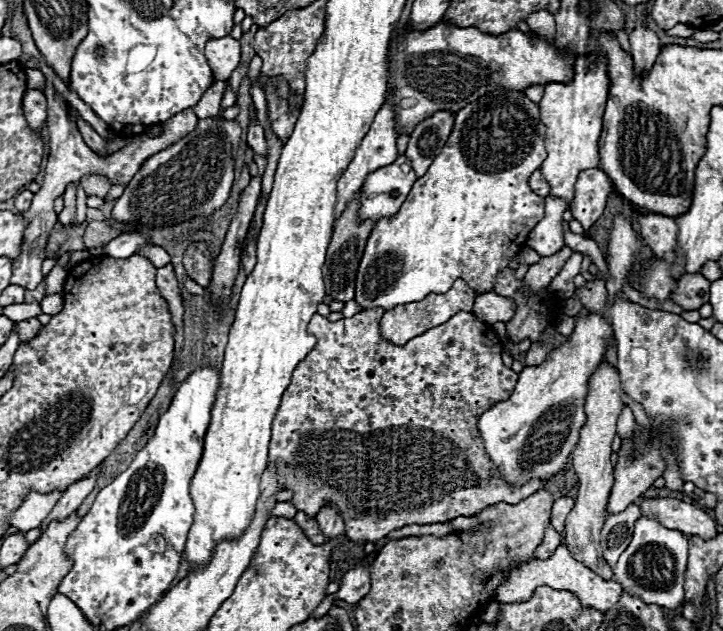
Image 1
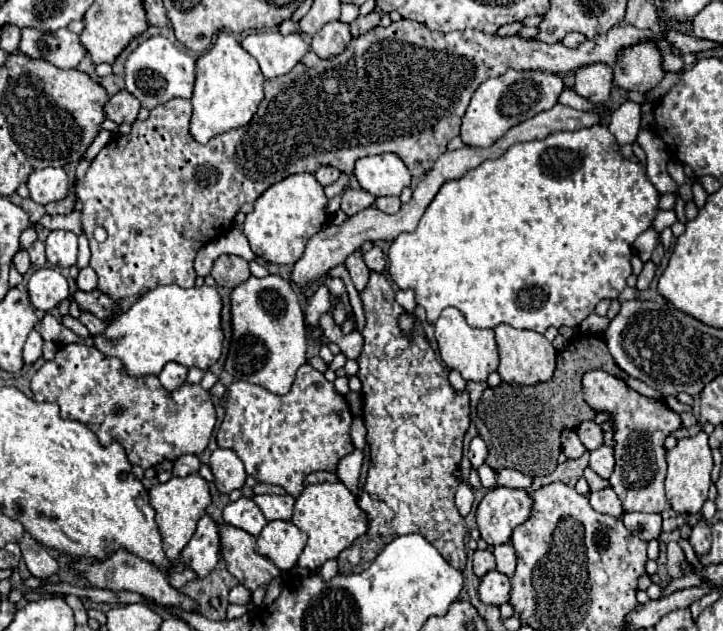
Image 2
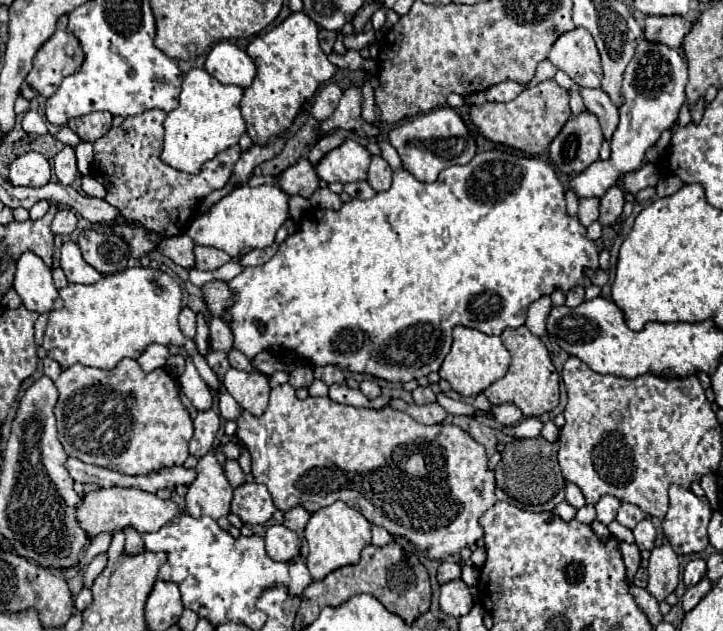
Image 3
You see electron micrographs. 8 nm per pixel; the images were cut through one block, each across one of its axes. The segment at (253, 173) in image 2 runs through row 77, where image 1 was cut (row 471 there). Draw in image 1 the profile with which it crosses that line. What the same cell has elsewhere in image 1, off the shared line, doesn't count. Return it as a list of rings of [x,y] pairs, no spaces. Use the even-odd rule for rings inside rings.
[[[370,308],[370,310],[358,312],[350,318],[342,318],[338,322],[330,322],[326,316],[314,314],[308,324],[308,332],[316,336],[316,346],[296,366],[290,386],[282,394],[278,412],[272,422],[272,440],[270,440],[270,458],[268,458],[270,462],[274,462],[278,466],[278,480],[282,484],[282,488],[296,492],[296,502],[294,502],[296,508],[306,512],[308,516],[316,516],[318,510],[322,508],[322,504],[326,504],[326,500],[330,500],[342,512],[342,518],[346,522],[346,534],[352,542],[376,542],[376,540],[384,538],[386,534],[390,534],[392,530],[398,530],[408,524],[438,524],[438,522],[448,522],[458,516],[472,516],[488,506],[498,504],[498,502],[516,504],[516,502],[532,496],[534,492],[542,490],[546,480],[528,480],[526,484],[518,486],[518,484],[508,484],[506,480],[502,480],[502,476],[498,476],[498,472],[492,474],[494,464],[490,464],[490,458],[486,456],[486,450],[482,448],[482,438],[478,436],[478,416],[482,416],[482,412],[486,412],[486,408],[492,408],[494,404],[506,400],[518,382],[518,374],[502,364],[502,358],[500,358],[502,344],[496,336],[494,328],[490,324],[478,320],[470,312],[458,312],[446,324],[428,328],[424,334],[408,340],[406,346],[396,346],[390,340],[382,338],[382,332],[380,332],[382,314],[384,314],[382,308]]]

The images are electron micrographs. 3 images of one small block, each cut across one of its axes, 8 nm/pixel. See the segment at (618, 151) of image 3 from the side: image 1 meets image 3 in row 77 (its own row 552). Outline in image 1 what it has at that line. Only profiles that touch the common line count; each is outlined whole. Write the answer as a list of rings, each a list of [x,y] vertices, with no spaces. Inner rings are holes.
[[[640,516],[634,526],[632,542],[626,548],[626,552],[622,552],[614,568],[614,578],[624,590],[640,596],[646,604],[678,608],[684,602],[686,558],[688,558],[688,538],[682,532],[664,528],[656,518]]]

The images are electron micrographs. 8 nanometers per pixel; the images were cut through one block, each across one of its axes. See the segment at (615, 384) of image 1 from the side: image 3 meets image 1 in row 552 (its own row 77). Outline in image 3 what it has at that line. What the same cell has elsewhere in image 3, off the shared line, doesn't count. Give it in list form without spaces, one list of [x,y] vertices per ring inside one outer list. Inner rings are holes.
[[[574,28],[570,32],[564,32],[552,44],[548,60],[556,68],[562,68],[576,84],[582,84],[586,88],[600,88],[600,54],[592,34],[586,28]]]

